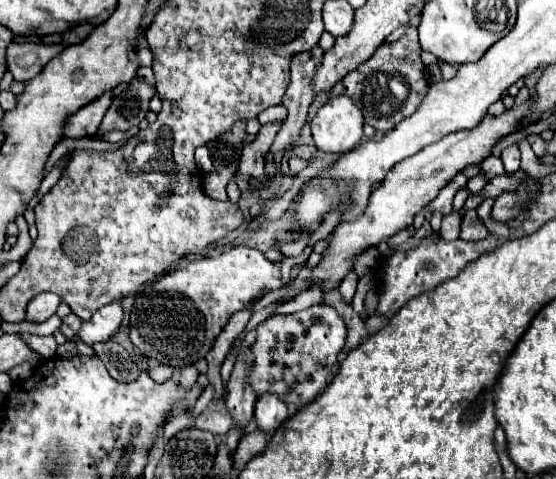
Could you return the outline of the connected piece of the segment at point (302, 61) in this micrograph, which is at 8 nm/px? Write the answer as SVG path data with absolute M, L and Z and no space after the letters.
M313 46L307 52L301 52L293 58L291 62L291 84L287 88L287 94L283 96L283 106L287 108L287 118L281 126L281 130L277 132L277 138L271 146L271 152L279 152L279 150L287 150L299 136L305 118L307 118L307 110L309 104L313 102L313 88L311 88L311 78L313 72L317 68L317 64L323 58L323 50L319 46Z

